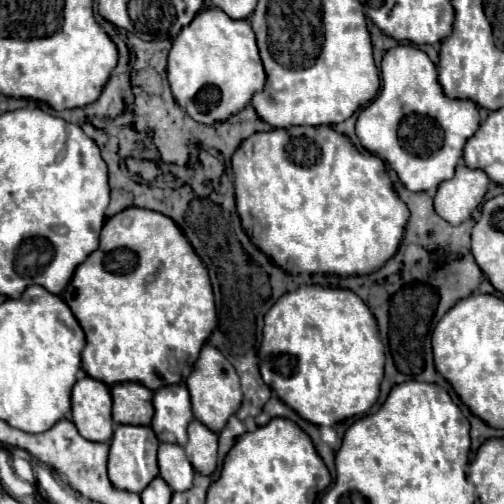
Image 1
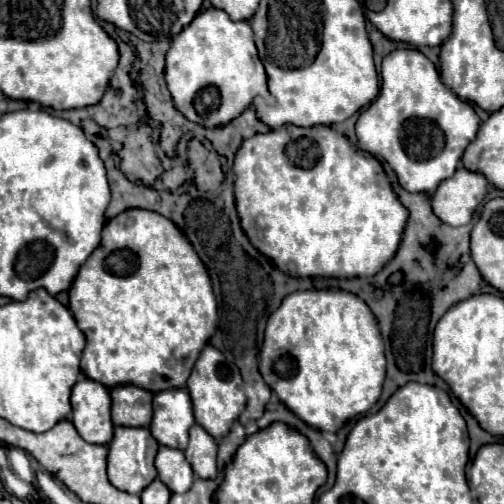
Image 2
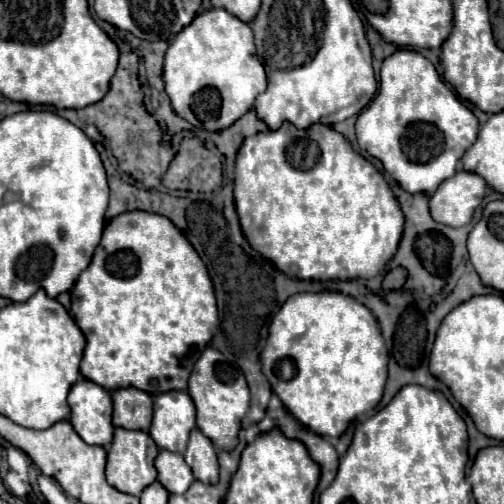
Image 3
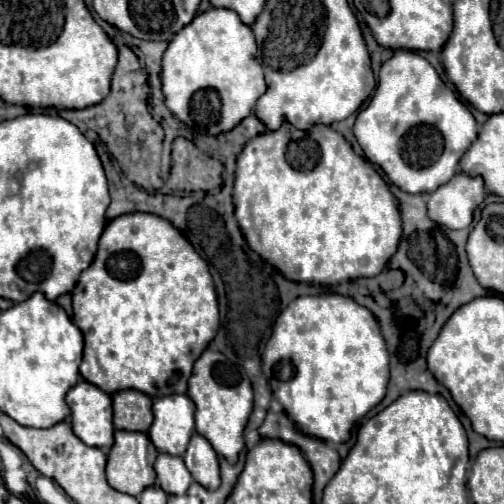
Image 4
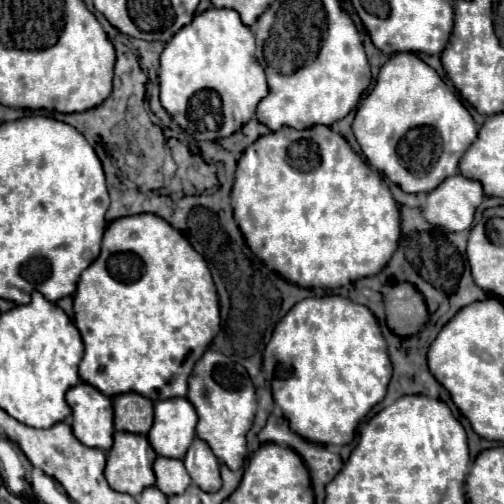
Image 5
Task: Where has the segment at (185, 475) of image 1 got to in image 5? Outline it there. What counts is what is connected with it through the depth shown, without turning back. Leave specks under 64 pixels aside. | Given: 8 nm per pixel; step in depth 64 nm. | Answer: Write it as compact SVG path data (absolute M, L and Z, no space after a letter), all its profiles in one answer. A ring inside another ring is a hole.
M158 456L154 462L154 474L156 474L156 486L166 496L182 494L190 484L190 476L188 476L182 460Z

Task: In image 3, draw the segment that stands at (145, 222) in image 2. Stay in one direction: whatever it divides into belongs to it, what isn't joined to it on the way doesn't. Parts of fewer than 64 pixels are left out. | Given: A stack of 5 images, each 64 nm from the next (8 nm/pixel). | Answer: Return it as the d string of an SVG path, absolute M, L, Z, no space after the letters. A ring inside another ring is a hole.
M124 212L106 224L92 264L80 274L70 296L72 316L86 336L80 372L108 392L128 386L144 390L150 396L186 390L194 362L218 328L214 288L204 262L168 218L152 212Z

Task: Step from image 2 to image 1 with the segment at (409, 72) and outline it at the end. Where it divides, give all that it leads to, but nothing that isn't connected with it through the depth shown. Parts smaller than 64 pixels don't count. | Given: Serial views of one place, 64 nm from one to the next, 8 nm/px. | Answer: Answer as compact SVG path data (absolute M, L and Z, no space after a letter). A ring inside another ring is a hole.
M396 46L384 54L382 66L382 88L378 96L358 114L356 122L356 136L360 138L360 144L376 154L378 158L386 160L392 170L398 174L400 182L410 192L428 192L436 190L440 182L454 176L454 168L462 156L462 148L470 136L478 130L480 114L476 110L476 104L472 100L454 100L448 98L438 84L438 72L434 62L418 48L414 46Z

